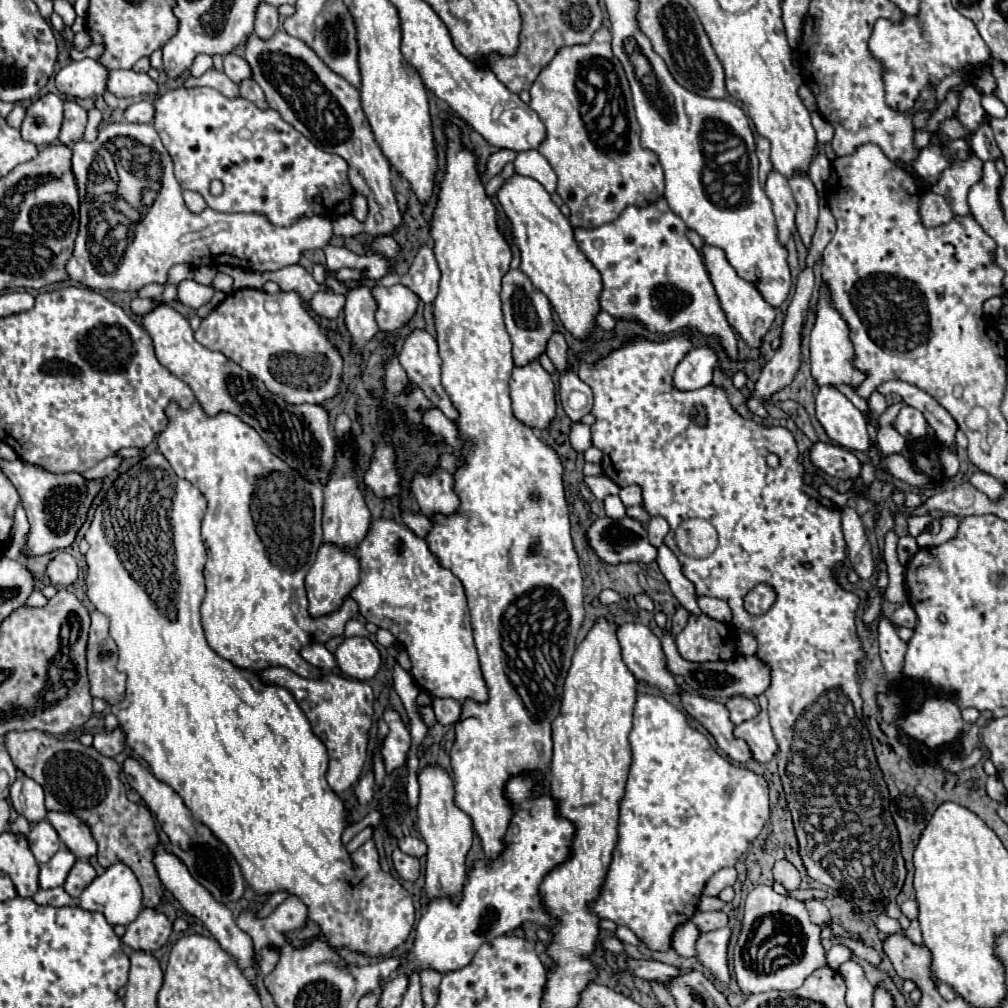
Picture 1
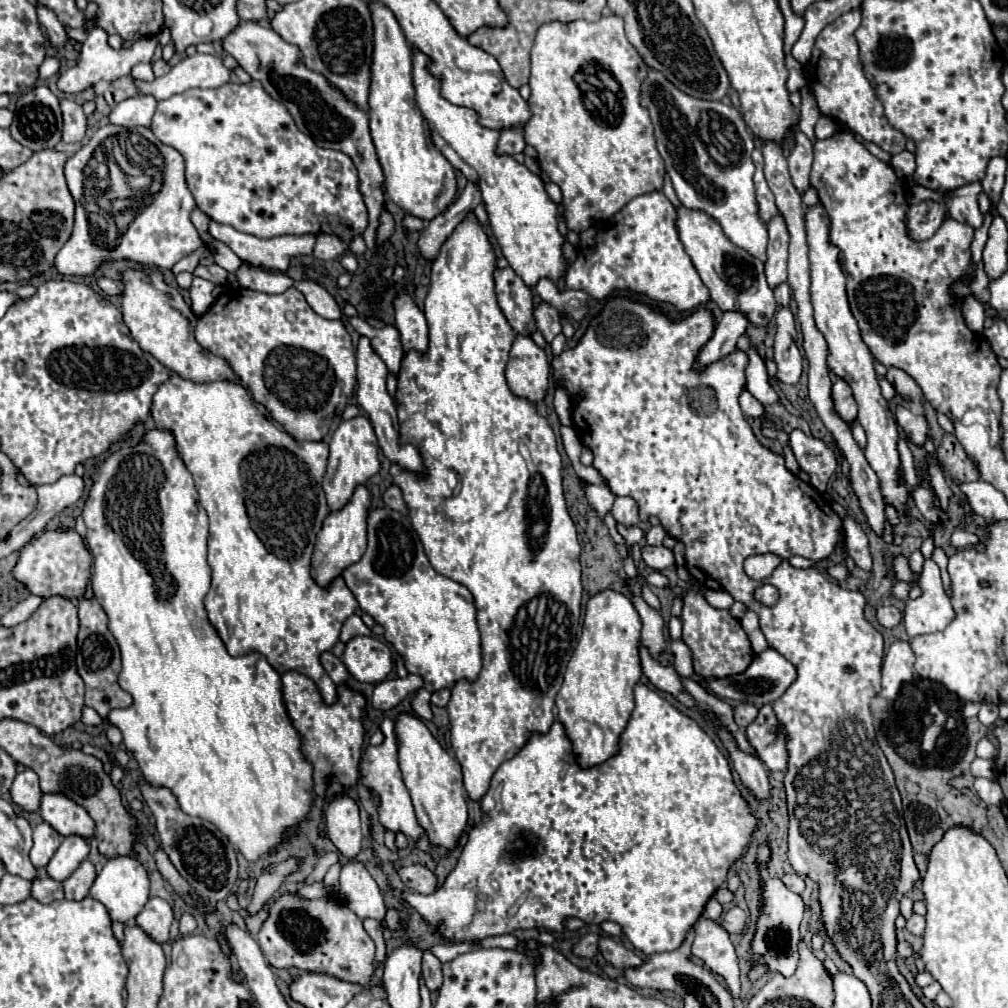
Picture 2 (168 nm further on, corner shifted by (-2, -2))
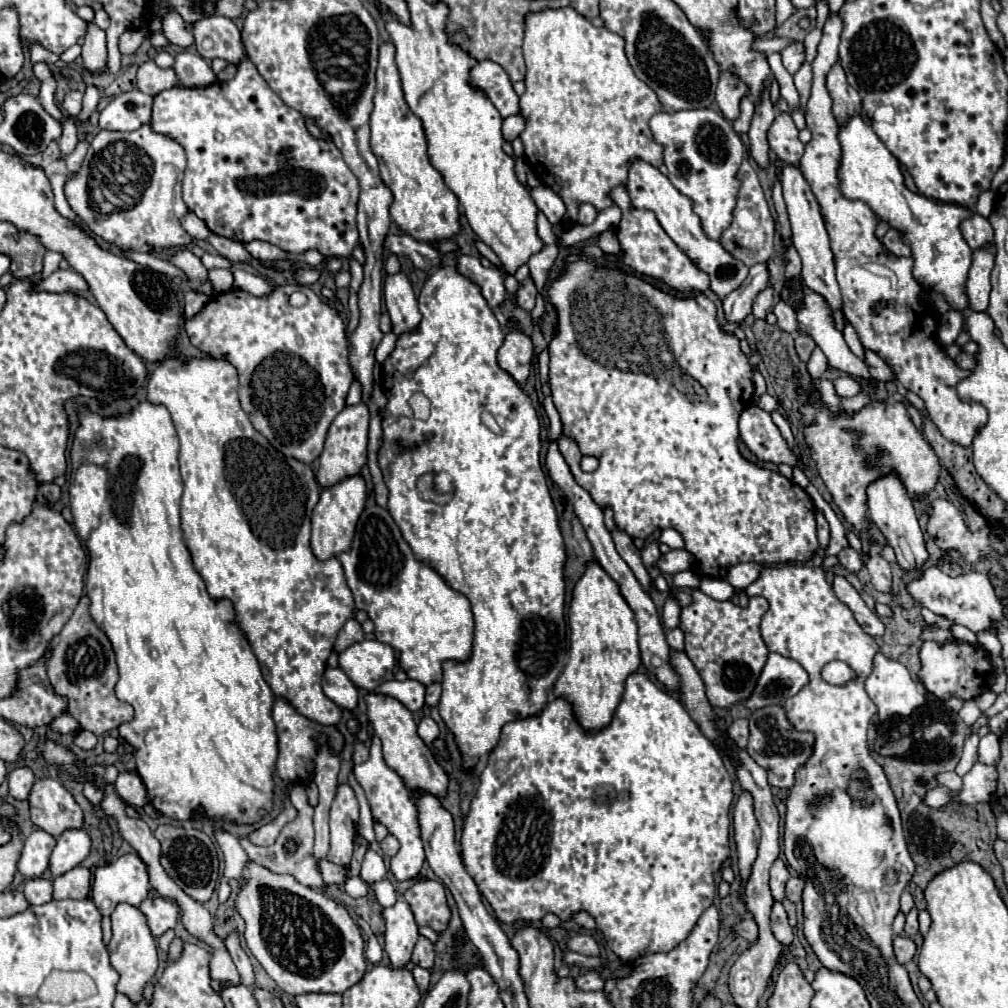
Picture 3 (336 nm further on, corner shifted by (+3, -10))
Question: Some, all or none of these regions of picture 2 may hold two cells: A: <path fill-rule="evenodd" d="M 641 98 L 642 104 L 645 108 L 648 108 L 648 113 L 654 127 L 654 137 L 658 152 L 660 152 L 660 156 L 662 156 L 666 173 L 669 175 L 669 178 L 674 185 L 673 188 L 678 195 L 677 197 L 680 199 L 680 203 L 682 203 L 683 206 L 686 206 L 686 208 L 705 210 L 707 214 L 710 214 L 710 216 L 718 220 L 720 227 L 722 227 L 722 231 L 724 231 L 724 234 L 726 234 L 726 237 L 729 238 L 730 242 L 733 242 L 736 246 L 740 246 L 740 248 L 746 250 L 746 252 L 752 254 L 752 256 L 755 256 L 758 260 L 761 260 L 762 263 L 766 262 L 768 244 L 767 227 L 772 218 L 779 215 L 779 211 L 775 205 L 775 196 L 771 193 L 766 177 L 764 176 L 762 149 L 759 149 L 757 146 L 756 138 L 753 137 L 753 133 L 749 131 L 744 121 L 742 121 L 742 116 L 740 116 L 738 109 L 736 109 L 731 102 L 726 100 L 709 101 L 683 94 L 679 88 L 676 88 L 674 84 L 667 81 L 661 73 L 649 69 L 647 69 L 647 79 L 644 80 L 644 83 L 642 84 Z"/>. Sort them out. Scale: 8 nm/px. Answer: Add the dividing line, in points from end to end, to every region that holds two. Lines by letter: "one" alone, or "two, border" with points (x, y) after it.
A: two, border (756, 145), (750, 155), (754, 166), (752, 180), (756, 212), (757, 217), (767, 226)

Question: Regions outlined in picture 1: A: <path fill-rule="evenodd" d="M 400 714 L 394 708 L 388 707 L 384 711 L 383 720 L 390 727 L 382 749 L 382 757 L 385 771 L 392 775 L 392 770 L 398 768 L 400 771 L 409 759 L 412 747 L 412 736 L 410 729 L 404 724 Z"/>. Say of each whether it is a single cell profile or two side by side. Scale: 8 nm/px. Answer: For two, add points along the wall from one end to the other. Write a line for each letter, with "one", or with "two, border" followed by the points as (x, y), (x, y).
A: one

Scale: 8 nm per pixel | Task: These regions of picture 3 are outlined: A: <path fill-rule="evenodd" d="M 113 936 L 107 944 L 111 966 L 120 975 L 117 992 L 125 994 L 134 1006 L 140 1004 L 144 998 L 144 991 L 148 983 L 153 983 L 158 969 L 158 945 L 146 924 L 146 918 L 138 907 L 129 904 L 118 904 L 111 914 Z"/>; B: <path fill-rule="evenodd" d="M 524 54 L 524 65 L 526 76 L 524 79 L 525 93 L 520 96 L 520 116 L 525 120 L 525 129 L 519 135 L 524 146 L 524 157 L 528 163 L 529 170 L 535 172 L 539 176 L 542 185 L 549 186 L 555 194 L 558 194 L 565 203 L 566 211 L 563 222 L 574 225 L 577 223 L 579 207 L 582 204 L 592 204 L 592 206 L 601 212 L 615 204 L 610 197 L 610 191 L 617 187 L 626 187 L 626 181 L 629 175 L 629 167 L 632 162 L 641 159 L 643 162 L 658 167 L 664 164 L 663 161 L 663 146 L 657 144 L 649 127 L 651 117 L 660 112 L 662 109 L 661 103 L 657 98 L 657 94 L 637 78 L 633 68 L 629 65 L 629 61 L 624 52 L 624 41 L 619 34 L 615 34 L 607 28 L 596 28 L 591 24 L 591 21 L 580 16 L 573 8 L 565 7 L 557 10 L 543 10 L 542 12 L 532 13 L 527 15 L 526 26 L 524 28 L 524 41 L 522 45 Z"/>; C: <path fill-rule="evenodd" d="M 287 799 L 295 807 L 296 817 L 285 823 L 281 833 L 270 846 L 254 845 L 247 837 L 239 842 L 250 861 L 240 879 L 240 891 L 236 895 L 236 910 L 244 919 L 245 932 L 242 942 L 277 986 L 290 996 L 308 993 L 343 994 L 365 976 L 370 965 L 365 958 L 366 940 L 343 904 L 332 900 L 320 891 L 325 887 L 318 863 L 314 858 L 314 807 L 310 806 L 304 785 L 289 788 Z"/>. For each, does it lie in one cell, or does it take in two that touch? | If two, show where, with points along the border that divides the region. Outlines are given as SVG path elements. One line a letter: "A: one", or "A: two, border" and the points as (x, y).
A: one
B: one
C: two, border (250, 861), (276, 873), (292, 875), (304, 885), (319, 889)

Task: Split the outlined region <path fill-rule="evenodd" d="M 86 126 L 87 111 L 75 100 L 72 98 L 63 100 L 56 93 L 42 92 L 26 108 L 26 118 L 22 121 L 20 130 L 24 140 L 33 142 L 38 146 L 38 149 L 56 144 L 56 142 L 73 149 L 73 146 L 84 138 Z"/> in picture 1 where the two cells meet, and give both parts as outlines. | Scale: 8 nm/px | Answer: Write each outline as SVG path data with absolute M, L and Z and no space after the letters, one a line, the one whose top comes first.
M42 92L26 108L26 118L20 128L24 140L42 147L56 144L64 119L64 100L56 93Z
M72 98L64 100L64 119L59 132L58 144L73 146L84 138L87 126L87 111Z

